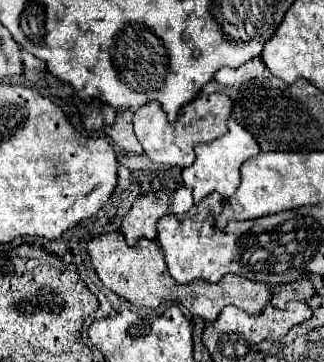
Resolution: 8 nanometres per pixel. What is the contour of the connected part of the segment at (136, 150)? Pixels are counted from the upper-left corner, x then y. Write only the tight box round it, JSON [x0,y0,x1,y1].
[105,108,143,154]

